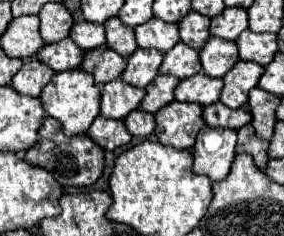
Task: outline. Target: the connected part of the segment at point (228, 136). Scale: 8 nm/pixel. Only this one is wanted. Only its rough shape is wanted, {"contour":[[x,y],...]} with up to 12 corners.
{"contour":[[204,127],[194,173],[222,181],[236,157],[236,131]]}

